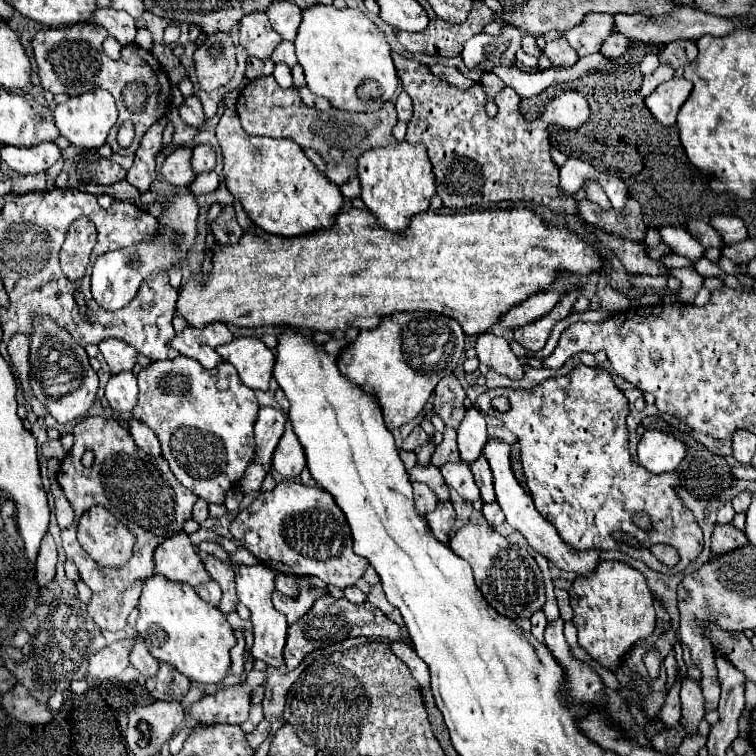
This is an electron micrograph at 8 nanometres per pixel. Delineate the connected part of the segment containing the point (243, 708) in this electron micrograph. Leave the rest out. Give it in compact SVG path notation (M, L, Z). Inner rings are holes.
M239 684L231 688L219 688L217 692L203 696L199 702L191 704L189 716L199 724L243 724L249 718L251 708L249 684Z

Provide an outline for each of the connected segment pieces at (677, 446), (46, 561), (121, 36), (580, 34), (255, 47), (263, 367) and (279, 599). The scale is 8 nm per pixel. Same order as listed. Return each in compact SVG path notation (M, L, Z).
M645 430L637 446L639 462L653 474L669 472L679 466L685 456L685 444L657 430Z
M47 534L41 542L41 552L37 558L37 582L39 586L45 586L47 582L53 580L57 568L57 546L51 534Z
M99 8L93 18L103 24L103 28L115 38L119 40L123 46L125 44L135 44L135 20L127 14L127 12L119 12L113 8Z
M589 14L583 24L563 32L567 42L571 44L571 48L575 48L579 56L599 52L603 40L609 34L611 34L611 14Z
M253 12L243 16L239 22L239 42L249 56L269 58L281 42L281 38L271 28L265 12Z
M235 338L219 346L217 354L237 368L245 386L251 390L269 390L275 354L259 338Z
M321 588L315 590L301 590L301 594L297 594L295 598L287 598L285 594L277 594L277 590L273 590L273 606L283 612L287 616L289 624L295 624L315 602L315 598L319 598L323 592Z

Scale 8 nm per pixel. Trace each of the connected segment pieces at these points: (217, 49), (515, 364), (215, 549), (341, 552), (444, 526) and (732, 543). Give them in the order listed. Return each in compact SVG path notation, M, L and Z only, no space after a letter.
M231 34L207 36L205 44L199 46L195 52L195 68L197 68L197 78L203 90L211 92L225 86L233 78L233 72L235 72L235 46L231 40Z
M483 332L477 336L475 342L477 358L491 366L495 372L509 376L511 380L521 380L523 376L523 366L521 360L511 352L511 346L505 338L495 336L493 332Z
M201 542L201 544L199 544L199 550L201 550L203 554L213 554L213 556L217 556L217 558L229 560L229 554L227 554L219 544L215 544L215 542Z
M283 480L275 486L275 490L259 494L247 510L241 510L237 514L229 530L239 546L247 548L255 558L259 558L263 564L271 566L279 574L317 576L325 584L347 588L347 586L353 586L369 566L365 558L357 556L351 550L351 530L347 526L347 520L343 518L343 512L339 510L339 506L335 506L335 500L331 498L331 494L327 494L321 488L305 486L293 480Z
M439 502L437 510L427 514L427 522L435 534L435 538L443 544L449 544L449 536L451 536L451 528L455 524L455 510L451 502Z
M733 524L715 526L713 538L711 538L711 558L719 554L727 554L729 550L737 550L739 546L745 546L745 544L747 544L745 532L737 530Z

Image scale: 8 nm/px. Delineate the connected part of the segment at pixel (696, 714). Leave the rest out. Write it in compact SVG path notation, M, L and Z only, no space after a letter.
M683 676L681 682L681 702L683 702L683 718L681 718L681 726L685 728L687 734L695 734L699 722L703 720L703 696L701 696L701 688L699 684L689 678Z

